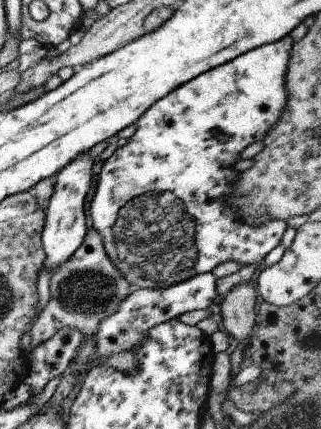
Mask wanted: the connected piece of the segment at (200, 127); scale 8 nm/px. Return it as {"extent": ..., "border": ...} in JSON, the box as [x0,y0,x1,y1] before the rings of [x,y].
{"extent":[88,35,293,288],"border":[[[286,35],[273,43],[239,54],[231,61],[200,73],[188,82],[181,84],[178,88],[166,93],[166,96],[154,102],[148,110],[145,110],[137,118],[134,123],[136,124],[136,130],[129,137],[128,142],[113,150],[113,153],[102,163],[100,173],[96,176],[96,185],[94,186],[94,195],[90,202],[90,208],[88,208],[90,226],[101,236],[105,253],[132,288],[166,288],[189,279],[192,275],[208,273],[215,265],[227,260],[238,261],[241,266],[252,263],[258,265],[259,262],[262,262],[264,256],[281,241],[286,222],[278,219],[268,219],[257,225],[249,225],[246,221],[235,218],[235,212],[224,206],[222,199],[231,194],[231,185],[237,178],[238,172],[234,170],[232,165],[237,161],[238,154],[248,144],[252,144],[257,140],[262,141],[264,135],[274,128],[283,108],[286,106],[285,74],[292,45],[293,42],[290,40],[290,36]]]}

